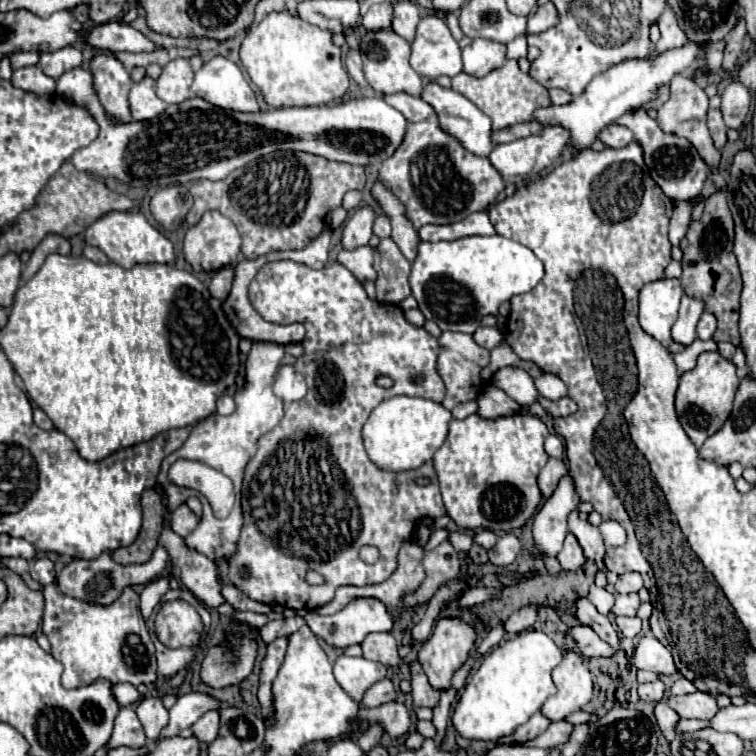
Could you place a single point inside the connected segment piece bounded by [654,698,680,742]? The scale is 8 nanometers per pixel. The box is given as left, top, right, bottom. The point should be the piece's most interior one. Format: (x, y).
(667, 718)

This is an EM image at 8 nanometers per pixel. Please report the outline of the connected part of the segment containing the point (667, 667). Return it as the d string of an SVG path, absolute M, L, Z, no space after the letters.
M650 632L640 640L640 644L636 648L634 666L638 670L656 672L658 676L672 676L678 672L670 650L664 644L660 644Z

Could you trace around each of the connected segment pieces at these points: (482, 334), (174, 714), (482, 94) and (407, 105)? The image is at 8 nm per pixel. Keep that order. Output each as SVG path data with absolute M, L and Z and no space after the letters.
M480 326L476 332L474 332L474 340L488 348L488 350L494 350L496 346L500 346L504 342L504 334L498 330L498 328L488 328L488 326Z
M188 692L184 696L180 696L176 700L176 704L170 710L170 722L168 726L162 730L160 738L166 736L176 736L180 730L190 728L200 716L204 716L204 712L212 712L212 710L220 710L222 702L210 694L204 692Z
M508 60L504 66L492 70L484 78L474 78L464 72L452 78L452 88L460 94L464 94L468 100L472 100L486 116L492 118L492 128L502 130L508 126L514 126L518 122L528 122L534 118L534 112L538 108L550 106L550 96L544 86L540 86L536 80L530 78L530 74L524 74L518 68L516 60Z
M398 92L398 94L392 94L392 96L382 96L390 106L394 106L396 110L400 110L408 122L420 122L420 120L426 120L430 114L434 114L434 108L424 102L422 98L414 98L414 96L408 96L404 92Z

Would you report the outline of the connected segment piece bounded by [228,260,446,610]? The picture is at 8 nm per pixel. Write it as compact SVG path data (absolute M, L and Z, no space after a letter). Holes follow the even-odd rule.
M282 260L282 262L268 262L258 272L258 276L250 284L250 300L252 306L270 322L276 324L288 324L288 322L302 322L304 324L304 312L318 312L324 314L318 316L318 322L324 320L322 332L318 332L318 338L332 338L330 342L338 344L340 340L334 340L338 336L336 328L354 328L354 340L340 342L338 346L322 350L324 344L318 342L318 350L312 350L312 342L308 344L308 354L298 358L296 368L304 374L308 384L308 394L292 404L284 406L284 418L266 432L258 440L258 450L252 456L252 460L246 466L244 484L242 484L242 510L244 510L244 526L238 540L236 554L228 560L230 566L230 580L252 600L258 600L262 604L280 604L284 608L292 610L314 610L324 604L328 604L334 598L334 588L338 586L368 586L368 584L380 584L388 580L388 576L398 568L398 550L404 542L414 542L416 536L416 524L424 516L442 516L446 514L440 486L436 480L436 470L432 468L432 462L424 462L416 470L404 470L404 472L388 472L378 468L364 450L364 438L362 438L362 426L368 420L370 412L384 400L406 394L406 396L420 396L430 398L434 402L442 402L446 396L444 382L436 372L436 358L438 358L438 340L430 336L424 328L416 328L414 324L408 324L408 320L402 314L402 308L392 304L380 304L372 302L366 296L364 286L354 278L350 270L346 270L342 264L334 262L324 266L322 270L312 270L308 266ZM378 374L394 376L396 384L392 388L380 388L374 384L374 378ZM422 374L422 384L412 384L410 376ZM298 440L312 440L318 450L324 454L294 454L294 442ZM418 476L428 476L430 486L418 486L414 480ZM394 482L398 482L398 490L394 492ZM362 546L376 546L380 550L380 558L376 564L366 564L360 560L358 550ZM248 568L248 576L242 576L242 570ZM316 570L320 576L324 576L324 584L312 586L306 582L306 572Z

